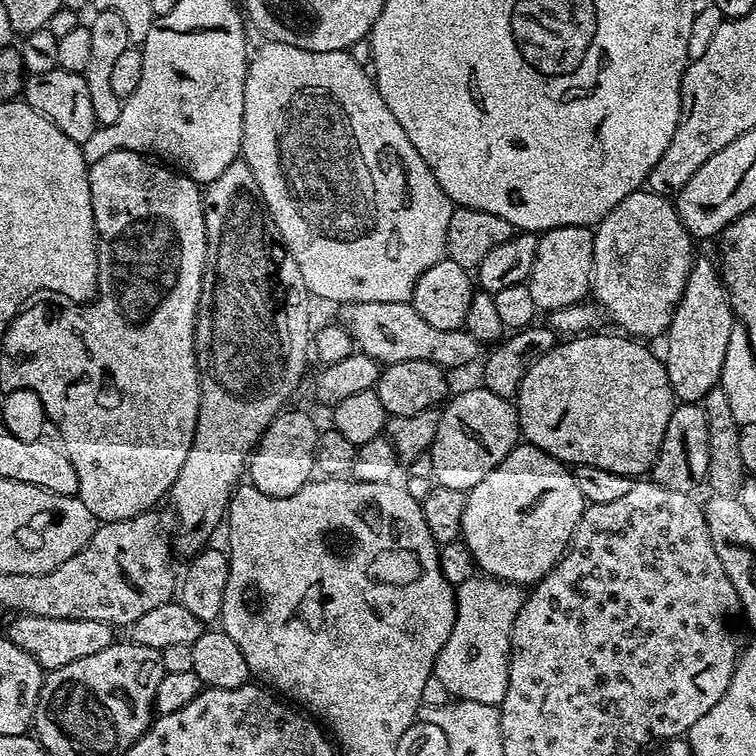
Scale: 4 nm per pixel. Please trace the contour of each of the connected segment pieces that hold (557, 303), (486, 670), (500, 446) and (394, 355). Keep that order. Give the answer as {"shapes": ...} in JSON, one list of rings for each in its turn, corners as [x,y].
{"shapes":[[[[558,226],[543,233],[536,242],[536,257],[526,281],[534,306],[541,313],[574,306],[589,295],[592,286],[592,259],[594,258],[593,229],[582,226]]],[[[483,574],[455,585],[455,589],[454,630],[450,630],[450,638],[446,638],[446,646],[438,654],[434,675],[456,700],[499,706],[506,698],[510,638],[514,618],[518,618],[518,610],[524,604],[525,589]]],[[[477,386],[461,396],[454,396],[443,405],[438,422],[438,434],[434,434],[434,442],[430,449],[432,475],[436,484],[468,493],[471,488],[478,486],[478,482],[482,482],[482,478],[486,478],[486,474],[490,474],[490,470],[494,470],[494,466],[498,466],[498,462],[502,462],[502,458],[506,458],[506,454],[510,454],[510,450],[514,450],[517,444],[521,443],[520,419],[516,413],[515,403],[502,399],[489,388]]],[[[358,302],[345,304],[339,309],[339,319],[345,330],[352,335],[353,345],[359,351],[374,358],[381,366],[406,362],[407,360],[432,360],[445,370],[464,368],[481,359],[482,345],[463,328],[437,330],[430,326],[414,310],[411,302]]]]}

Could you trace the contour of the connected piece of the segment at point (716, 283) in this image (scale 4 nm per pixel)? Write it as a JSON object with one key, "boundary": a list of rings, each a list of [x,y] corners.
{"boundary":[[[693,259],[684,286],[684,297],[676,303],[663,341],[664,369],[677,401],[703,401],[706,393],[719,385],[722,358],[726,358],[726,342],[730,339],[733,323],[732,307],[728,305],[728,295],[724,292],[717,267],[706,260]]]}

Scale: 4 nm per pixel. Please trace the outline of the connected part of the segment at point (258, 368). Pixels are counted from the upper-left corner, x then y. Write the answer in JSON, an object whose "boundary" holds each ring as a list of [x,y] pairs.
{"boundary":[[[237,158],[214,182],[210,182],[204,189],[204,217],[206,218],[206,238],[208,239],[208,257],[204,267],[202,278],[202,290],[200,291],[200,305],[196,311],[196,365],[200,375],[200,409],[198,410],[198,422],[194,430],[194,442],[190,446],[190,454],[186,454],[186,462],[182,466],[182,474],[174,482],[170,493],[172,508],[176,511],[176,520],[180,523],[180,537],[175,537],[174,548],[177,553],[181,552],[184,558],[191,558],[205,547],[204,539],[215,530],[216,527],[225,523],[228,515],[228,504],[232,501],[232,493],[236,491],[245,475],[249,459],[260,443],[262,434],[274,422],[274,418],[285,411],[288,399],[296,392],[304,371],[308,368],[308,356],[310,360],[310,333],[313,331],[312,316],[308,313],[308,300],[310,293],[306,282],[302,278],[302,270],[298,270],[298,262],[285,248],[280,239],[272,217],[268,215],[264,201],[260,199],[260,187],[258,178],[254,178],[254,170],[250,170],[248,163],[243,158]]]}

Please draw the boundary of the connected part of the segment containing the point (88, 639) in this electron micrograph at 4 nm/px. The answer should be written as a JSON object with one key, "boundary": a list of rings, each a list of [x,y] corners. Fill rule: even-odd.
{"boundary":[[[17,615],[16,620],[6,629],[9,640],[18,646],[18,650],[26,650],[38,663],[45,673],[58,670],[62,666],[70,666],[70,662],[78,662],[78,658],[90,658],[90,654],[98,654],[98,650],[106,650],[114,642],[113,625],[106,622],[90,622],[90,618],[38,618],[37,616]]]}

